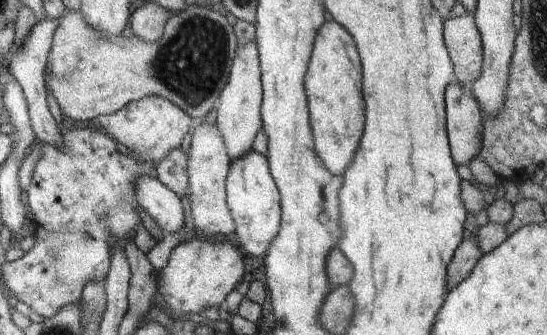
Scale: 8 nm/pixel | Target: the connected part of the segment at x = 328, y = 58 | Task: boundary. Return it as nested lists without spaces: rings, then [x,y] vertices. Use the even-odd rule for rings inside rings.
[[[335,20],[325,22],[318,29],[304,86],[315,151],[332,174],[341,175],[351,163],[361,141],[365,101],[361,95],[361,61],[355,41]]]

